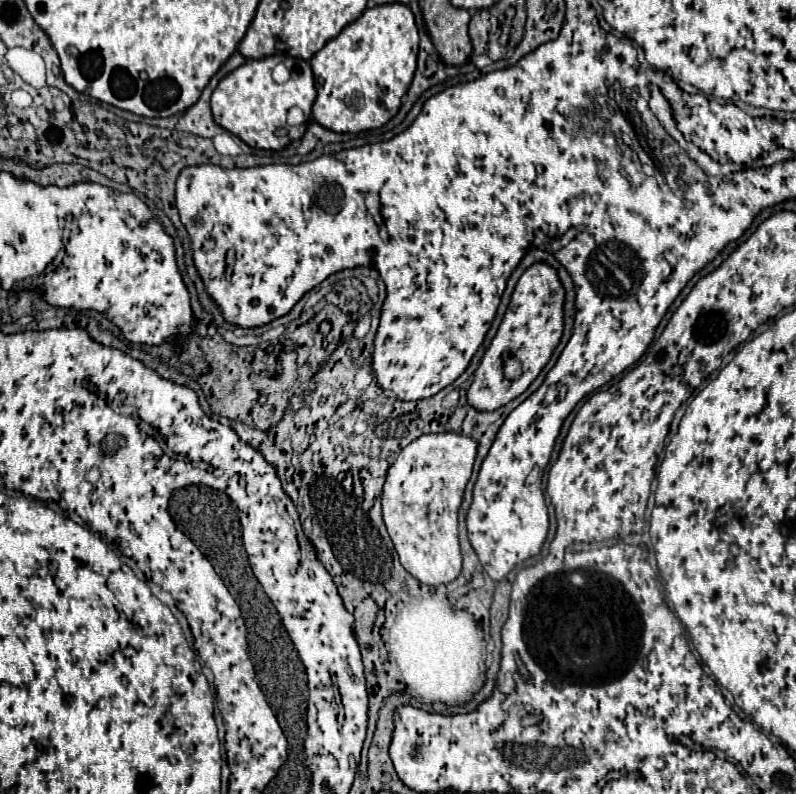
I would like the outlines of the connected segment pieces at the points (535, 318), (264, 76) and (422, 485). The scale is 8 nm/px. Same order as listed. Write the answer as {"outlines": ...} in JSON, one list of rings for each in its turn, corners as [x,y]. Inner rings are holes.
{"outlines":[[[[532,264],[518,280],[508,312],[474,372],[467,390],[467,403],[476,410],[496,410],[522,394],[552,358],[564,330],[564,286],[556,268],[550,264]]],[[[272,54],[260,60],[248,60],[246,64],[238,66],[234,72],[230,72],[226,78],[218,82],[212,94],[212,116],[216,124],[236,134],[252,148],[282,150],[290,142],[298,140],[304,134],[304,128],[308,126],[308,122],[304,122],[302,126],[288,126],[286,112],[292,106],[298,106],[304,110],[306,118],[310,118],[310,108],[314,98],[316,98],[316,88],[314,88],[314,74],[310,64],[300,58]],[[278,62],[284,62],[292,72],[290,80],[284,84],[276,84],[272,80],[272,68]]],[[[454,432],[424,434],[412,440],[388,470],[382,494],[384,522],[402,566],[422,584],[448,584],[462,570],[458,510],[472,474],[476,446],[472,438]]]]}

